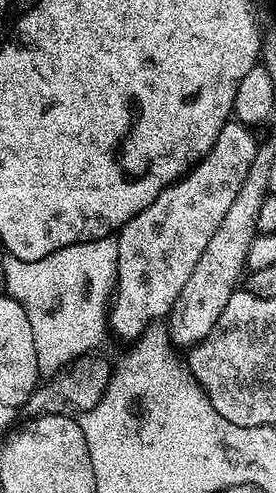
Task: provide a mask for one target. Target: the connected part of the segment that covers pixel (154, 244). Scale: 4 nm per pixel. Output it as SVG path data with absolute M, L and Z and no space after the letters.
M230 119L218 131L214 139L214 147L196 165L192 166L180 180L173 185L167 185L160 192L158 199L150 203L140 213L136 213L125 225L121 225L116 237L118 247L118 259L116 260L116 283L114 286L115 297L136 297L136 293L144 293L148 301L156 301L156 318L164 319L172 312L175 305L173 297L168 297L172 289L176 289L180 295L186 281L190 275L194 274L194 267L198 264L198 259L202 258L202 253L206 250L206 245L218 231L222 219L226 218L226 211L230 210L230 205L237 198L242 190L242 183L246 180L246 175L250 169L257 164L256 141L252 138L253 130L235 119Z

